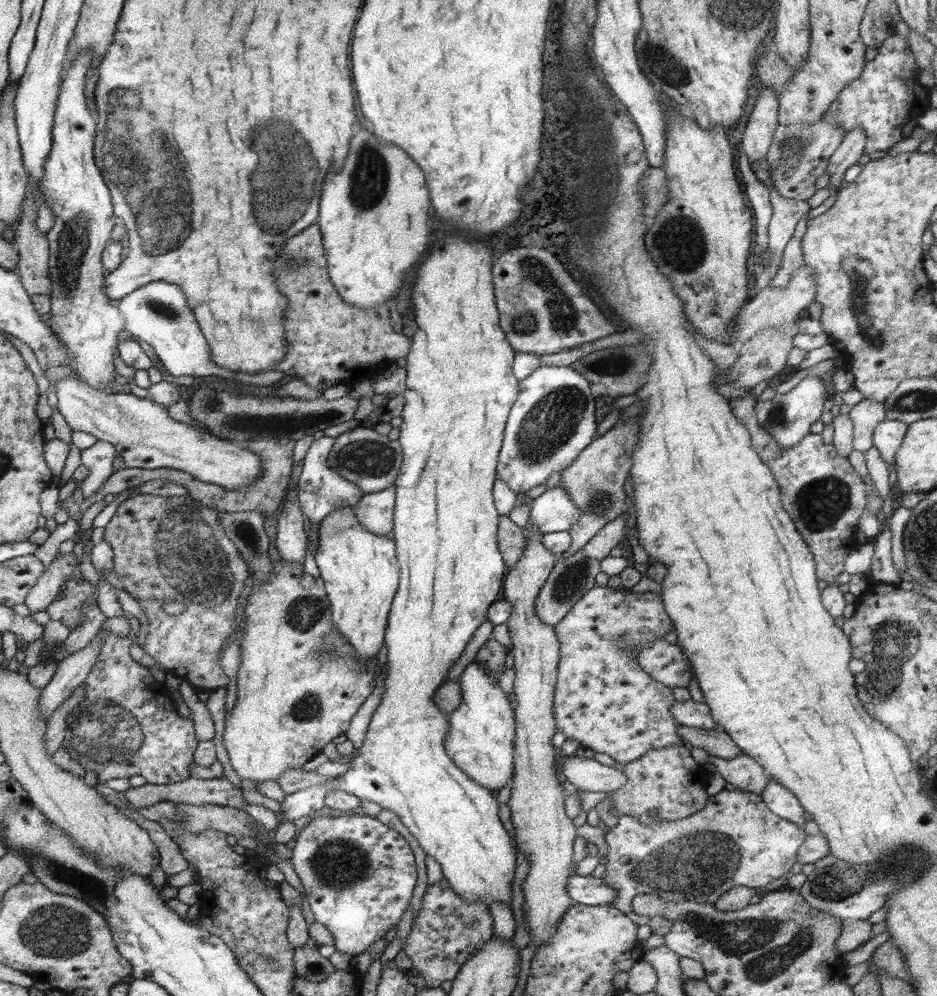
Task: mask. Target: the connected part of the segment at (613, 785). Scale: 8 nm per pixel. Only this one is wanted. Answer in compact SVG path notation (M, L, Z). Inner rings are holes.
M576 754L566 757L565 760L562 760L561 766L558 765L558 767L560 767L562 776L566 778L569 789L578 789L586 792L610 792L620 788L627 781L625 773L615 767L608 767L594 758L580 757Z

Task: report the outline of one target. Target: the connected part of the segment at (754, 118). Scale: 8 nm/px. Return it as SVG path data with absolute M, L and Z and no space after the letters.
M763 84L762 88L761 88L760 95L757 96L757 98L756 98L756 104L754 104L754 106L752 108L752 112L750 112L750 116L749 116L748 123L746 124L746 128L744 128L744 133L742 136L742 143L741 143L742 150L748 155L750 166L752 166L752 170L754 170L753 169L754 163L757 163L758 161L765 162L765 156L766 156L766 153L768 152L768 149L770 148L770 145L772 144L772 135L773 135L774 129L776 128L776 125L778 123L779 123L779 102L777 101L777 96L775 95L775 92L770 87L767 87L766 85Z

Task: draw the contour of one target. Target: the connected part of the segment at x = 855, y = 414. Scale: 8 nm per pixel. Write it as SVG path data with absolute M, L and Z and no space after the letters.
M865 399L858 402L847 415L853 423L853 448L866 452L874 444L874 430L886 419L886 408L883 403Z

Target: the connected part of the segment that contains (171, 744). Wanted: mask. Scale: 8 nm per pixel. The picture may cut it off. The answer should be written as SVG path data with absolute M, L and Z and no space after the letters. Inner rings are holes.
M99 631L96 635L95 641L98 642L98 655L97 663L93 666L93 670L89 672L88 678L85 680L85 697L82 702L71 712L71 716L68 719L70 724L70 732L64 746L74 754L76 759L82 767L86 770L94 770L98 774L98 782L105 783L111 778L130 778L131 776L143 776L148 784L170 784L175 782L182 782L189 779L190 776L190 763L193 762L193 756L196 754L197 744L199 743L194 731L194 723L189 719L184 719L178 715L175 703L172 699L172 692L167 688L166 683L156 680L150 672L150 668L138 664L132 656L130 656L130 646L132 646L132 640L134 639L132 633L126 636L120 636L113 632Z

